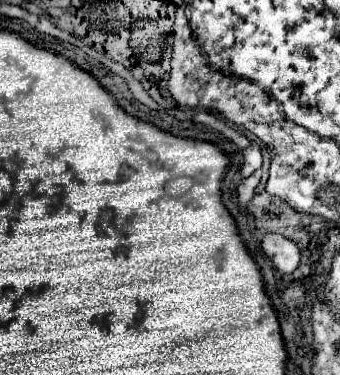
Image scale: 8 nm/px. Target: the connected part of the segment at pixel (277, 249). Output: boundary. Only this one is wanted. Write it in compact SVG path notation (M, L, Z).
M265 234L261 250L265 252L267 258L273 260L275 268L283 274L291 274L301 262L301 252L297 244L281 234Z

